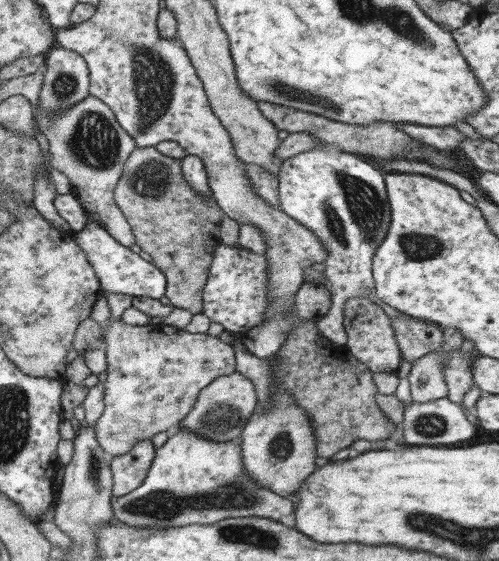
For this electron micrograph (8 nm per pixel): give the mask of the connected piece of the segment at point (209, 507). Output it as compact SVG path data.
M179 430L154 450L154 458L141 485L121 497L112 495L110 506L115 520L133 527L161 529L199 523L205 525L227 518L262 517L275 521L293 513L293 503L285 496L274 494L269 488L260 488L253 478L246 476L238 439L215 443L195 433Z

